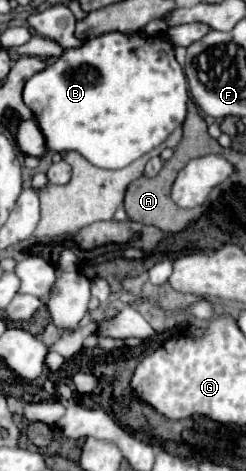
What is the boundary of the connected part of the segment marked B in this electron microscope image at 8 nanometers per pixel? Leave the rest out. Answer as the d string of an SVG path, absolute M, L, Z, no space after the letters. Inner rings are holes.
M140 30L104 32L84 40L78 48L66 48L54 64L24 84L24 104L32 110L46 138L46 148L52 152L76 150L98 168L124 168L160 146L186 120L188 98L188 80L176 62L174 46Z

